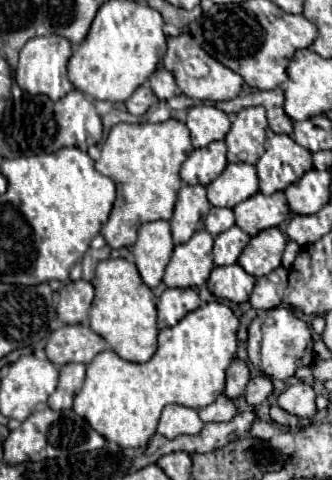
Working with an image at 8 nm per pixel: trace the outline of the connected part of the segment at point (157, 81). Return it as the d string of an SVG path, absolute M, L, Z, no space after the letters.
M157 68L153 72L153 76L149 78L149 86L153 88L153 92L159 100L169 100L177 94L177 84L173 80L173 74L167 72L165 68Z

